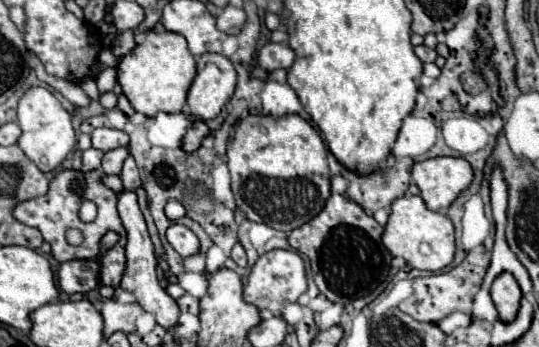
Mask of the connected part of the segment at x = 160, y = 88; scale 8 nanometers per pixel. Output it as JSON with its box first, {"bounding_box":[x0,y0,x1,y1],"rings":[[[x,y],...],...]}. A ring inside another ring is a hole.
{"bounding_box":[116,31,196,117],"rings":[[[148,31],[144,43],[136,45],[136,49],[124,55],[116,67],[118,83],[132,103],[132,107],[146,115],[156,117],[162,113],[182,113],[188,97],[188,89],[196,77],[196,61],[188,51],[186,39],[178,33],[154,33]]]}

